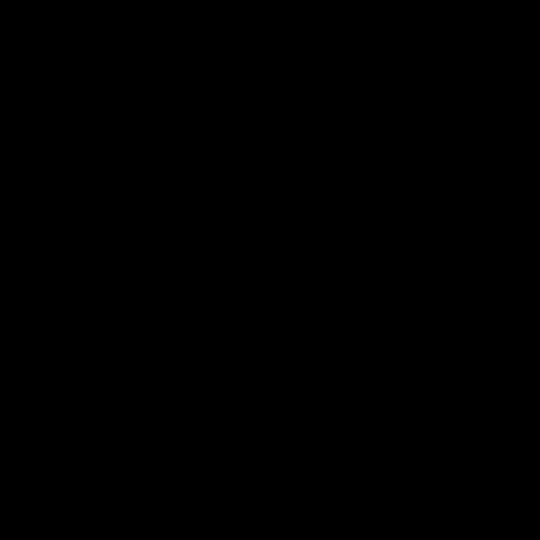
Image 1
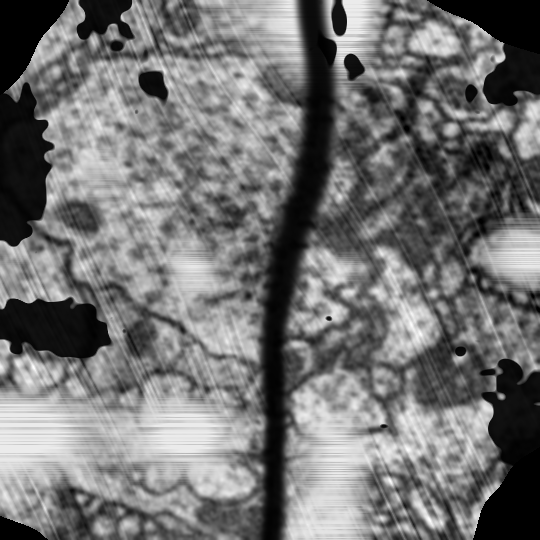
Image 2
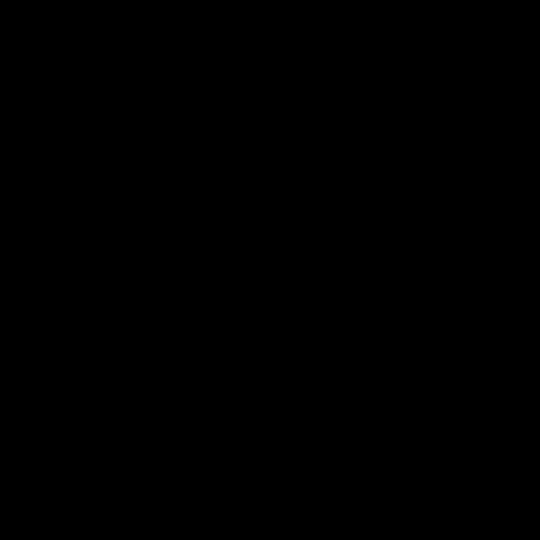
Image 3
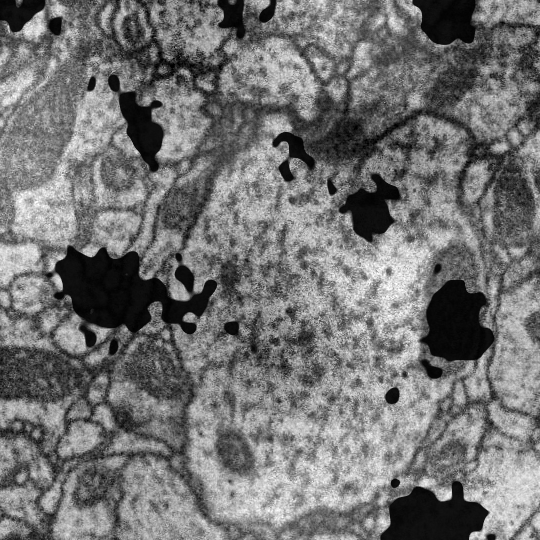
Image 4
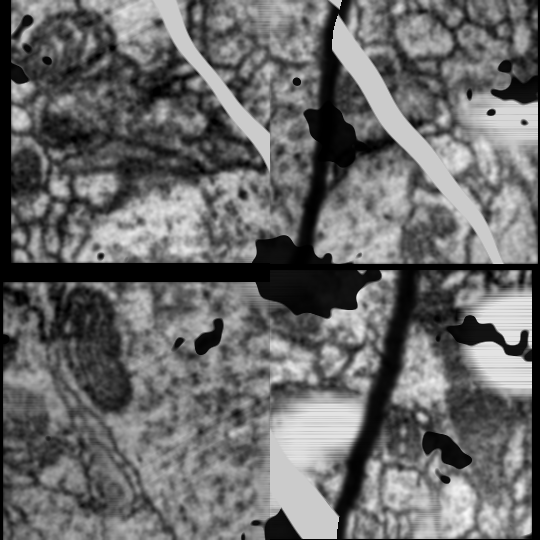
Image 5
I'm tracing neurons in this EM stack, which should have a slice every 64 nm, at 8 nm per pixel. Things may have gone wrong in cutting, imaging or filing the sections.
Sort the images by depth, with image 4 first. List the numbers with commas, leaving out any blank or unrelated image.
4, 5, 2

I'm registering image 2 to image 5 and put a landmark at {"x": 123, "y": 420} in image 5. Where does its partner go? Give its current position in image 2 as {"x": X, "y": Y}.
{"x": 249, "y": 76}

